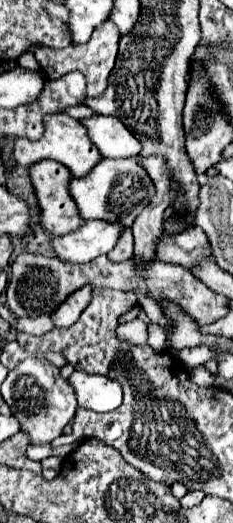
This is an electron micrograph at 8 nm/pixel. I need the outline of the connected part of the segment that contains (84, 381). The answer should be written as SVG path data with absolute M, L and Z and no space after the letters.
M74 371L68 380L75 388L79 407L105 413L121 405L123 389L121 389L121 383L117 383L115 379L109 379L105 375L90 375L84 371Z

